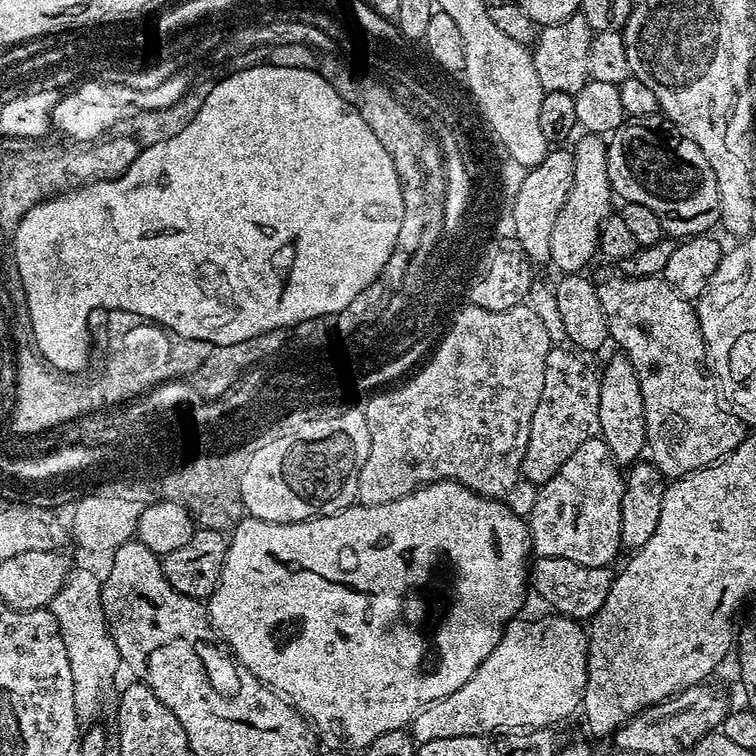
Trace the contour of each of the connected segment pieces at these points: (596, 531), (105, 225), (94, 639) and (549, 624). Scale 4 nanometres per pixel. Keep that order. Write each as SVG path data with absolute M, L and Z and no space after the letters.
M599 438L582 442L566 462L562 462L562 470L550 478L537 494L534 508L526 517L530 548L536 556L557 556L570 558L570 562L578 562L582 566L609 567L619 552L622 552L620 531L622 530L622 494L624 493L624 476L613 460L606 442Z
M263 64L253 68L232 70L227 75L228 84L224 84L220 79L215 81L216 92L212 92L212 96L208 96L208 104L204 104L204 112L200 112L200 116L196 116L189 133L176 136L176 140L172 140L169 144L160 144L160 148L152 148L152 152L147 152L145 148L141 147L134 162L130 162L130 166L124 169L119 176L113 176L112 179L95 179L91 182L84 182L79 185L81 188L76 188L73 192L64 190L51 198L44 198L39 204L29 209L20 220L20 224L17 226L15 245L16 253L22 262L24 285L29 288L32 299L32 318L29 322L33 326L33 338L39 355L55 371L61 374L76 374L87 365L90 356L88 350L91 350L92 343L91 336L85 326L92 308L105 310L117 308L120 312L133 312L134 315L141 316L141 321L151 322L170 332L173 337L189 336L194 339L204 339L210 344L212 342L237 341L250 337L251 334L263 334L264 328L277 328L280 324L292 324L292 320L304 320L304 316L316 316L316 312L332 312L335 308L344 308L344 304L349 304L352 296L358 295L360 288L364 288L368 284L368 280L376 277L376 268L380 268L380 264L384 264L384 256L388 256L388 248L392 248L392 240L396 240L396 231L400 228L400 188L396 184L396 172L392 172L392 163L388 160L388 156L384 156L384 147L381 144L376 144L376 136L372 136L372 132L368 132L368 128L364 128L364 124L360 124L360 116L356 116L356 112L352 112L352 108L344 108L344 104L340 104L338 90L312 66L310 68L307 66L291 68L290 66Z
M73 571L50 603L52 617L58 622L70 660L70 674L74 680L74 706L81 721L92 720L99 714L104 687L108 680L115 678L116 671L122 668L116 643L108 629L108 619L102 610L101 583L99 575Z
M547 615L537 620L517 618L510 621L504 628L498 646L490 650L490 658L478 666L466 686L458 686L454 694L427 704L417 712L410 725L413 741L425 744L438 738L490 736L497 732L560 726L556 724L562 723L575 708L577 711L582 704L588 677L588 638L585 629L569 616Z

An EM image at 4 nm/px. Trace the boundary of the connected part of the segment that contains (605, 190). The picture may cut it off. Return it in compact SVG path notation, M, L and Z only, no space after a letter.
M584 134L574 147L574 159L576 169L574 170L574 182L570 186L570 194L562 206L562 214L558 214L558 222L554 222L554 235L550 238L551 263L557 264L564 274L580 274L585 271L584 267L592 260L592 255L597 255L600 247L600 227L602 222L613 211L612 200L614 193L612 183L608 177L608 145L599 135Z

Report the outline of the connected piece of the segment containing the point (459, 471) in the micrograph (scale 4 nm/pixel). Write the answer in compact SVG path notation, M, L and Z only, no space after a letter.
M527 303L514 306L510 310L482 310L479 308L478 310L462 310L461 312L455 313L452 325L450 326L450 334L447 335L447 339L443 340L440 345L434 348L432 357L430 358L430 363L428 363L427 371L423 371L408 378L412 380L406 381L401 388L392 388L389 392L380 392L377 396L370 397L368 405L363 405L362 411L366 418L366 422L368 423L368 429L370 430L370 454L366 454L366 463L362 466L362 474L358 474L358 490L356 491L357 501L362 504L368 504L369 506L378 506L379 504L385 504L386 502L394 502L398 498L406 498L406 494L418 490L424 484L433 484L436 480L457 480L462 486L474 490L480 496L504 498L510 488L522 479L520 467L522 466L524 455L526 454L526 442L530 442L530 422L534 422L534 410L538 406L538 398L542 394L542 378L546 374L546 354L552 349L552 347L554 347L554 342L546 330L542 318L538 318L536 309L529 306Z

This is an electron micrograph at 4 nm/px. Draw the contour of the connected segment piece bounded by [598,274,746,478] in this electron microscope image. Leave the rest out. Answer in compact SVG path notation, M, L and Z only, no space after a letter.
M620 274L599 281L598 298L606 314L611 343L620 347L617 349L628 357L638 374L648 435L646 452L647 455L652 455L649 457L656 469L666 478L675 478L717 464L730 455L744 441L746 425L721 403L718 396L716 401L716 396L712 393L713 381L706 371L704 339L693 301L678 295L660 276L627 279Z

